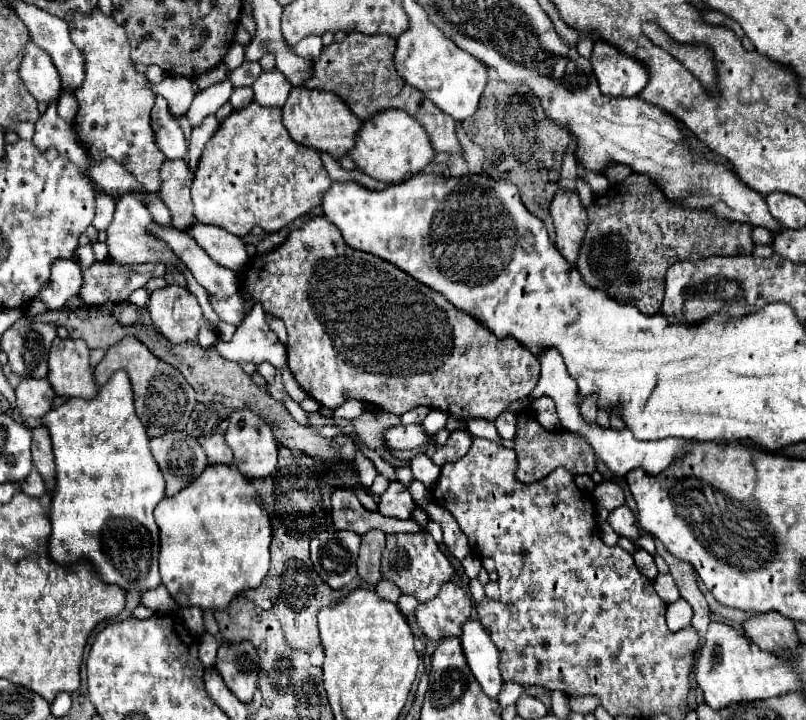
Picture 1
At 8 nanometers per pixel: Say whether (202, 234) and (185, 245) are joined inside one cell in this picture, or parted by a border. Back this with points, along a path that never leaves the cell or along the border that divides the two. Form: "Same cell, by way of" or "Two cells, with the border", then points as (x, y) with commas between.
Two cells, with the border (185, 231), (198, 243), (201, 250), (205, 251), (205, 254), (208, 254), (216, 263), (231, 269), (237, 274)

